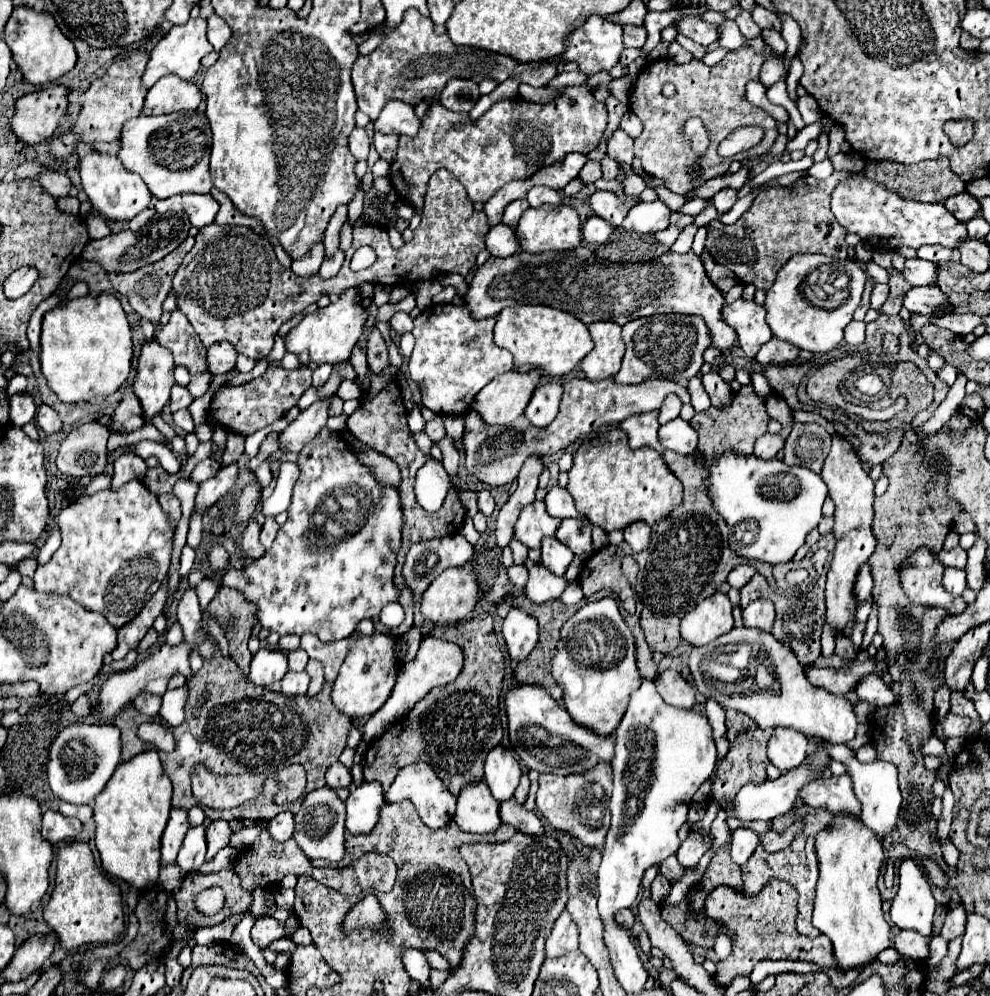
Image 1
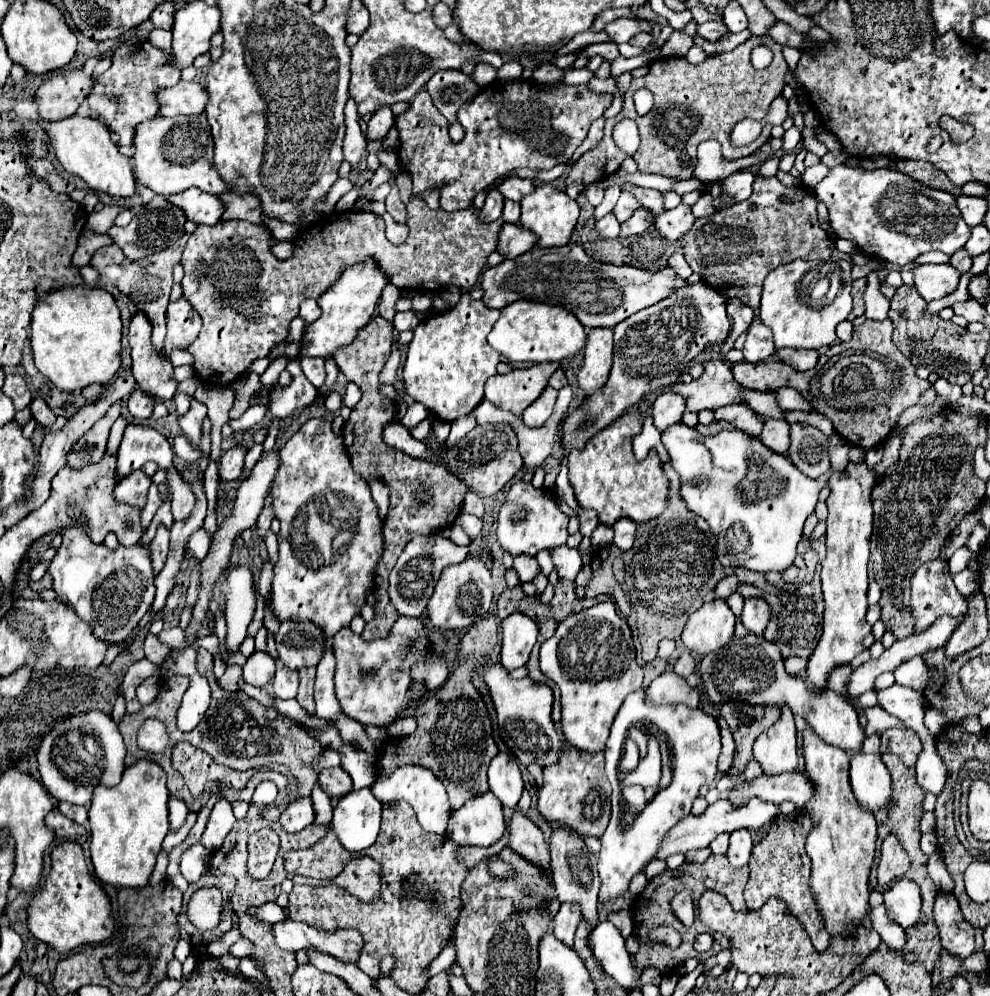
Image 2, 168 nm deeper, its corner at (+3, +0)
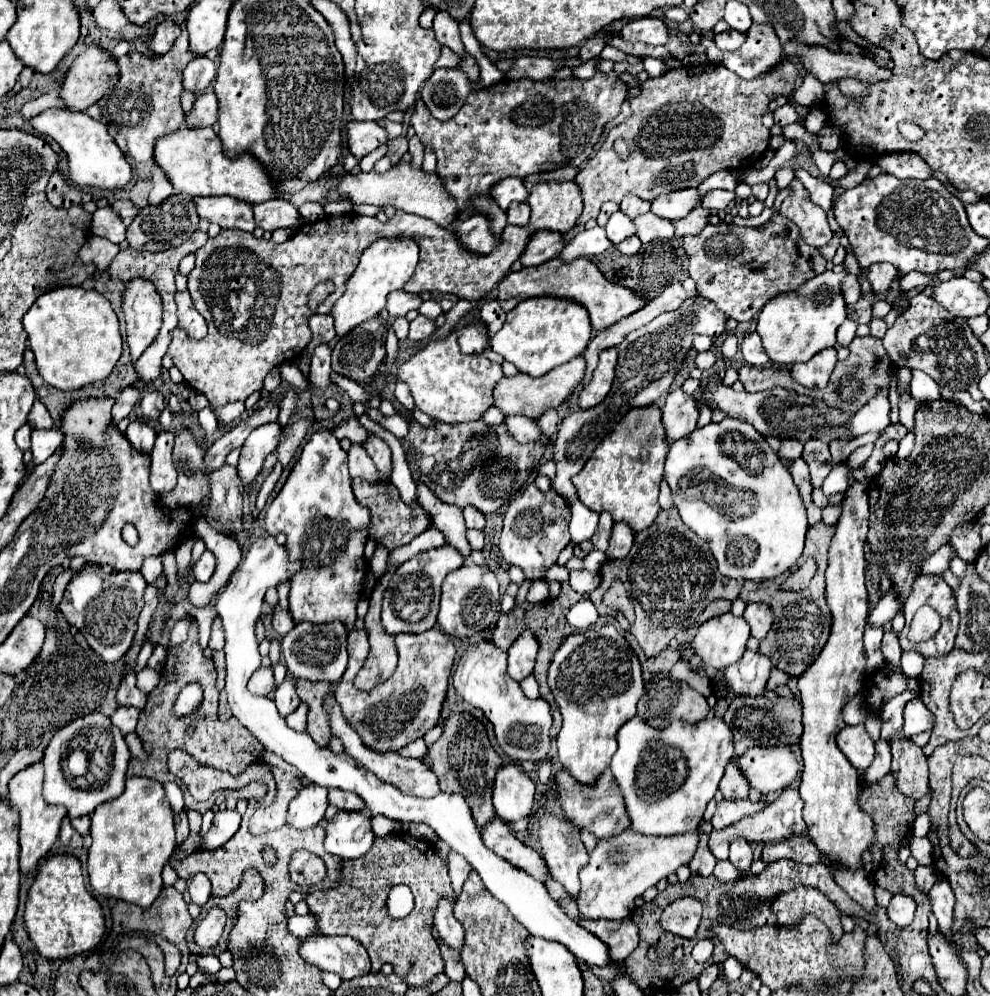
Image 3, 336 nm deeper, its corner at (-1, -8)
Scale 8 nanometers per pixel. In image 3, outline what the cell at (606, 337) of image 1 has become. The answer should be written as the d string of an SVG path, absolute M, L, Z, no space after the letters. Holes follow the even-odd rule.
M605 349L599 355L599 365L593 373L593 379L579 393L579 407L581 409L591 409L593 405L599 405L605 399L605 395L611 389L613 377L615 377L615 363L617 363L615 349Z

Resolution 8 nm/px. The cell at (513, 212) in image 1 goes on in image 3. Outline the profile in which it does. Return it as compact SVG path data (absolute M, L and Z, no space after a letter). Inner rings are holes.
M511 203L507 209L507 217L509 217L507 221L511 225L527 225L529 215L531 215L531 209L527 203Z

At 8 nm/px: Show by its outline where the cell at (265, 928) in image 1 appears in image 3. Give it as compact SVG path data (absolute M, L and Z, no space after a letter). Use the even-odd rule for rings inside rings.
M321 935L303 939L301 957L323 971L337 973L341 979L353 979L371 973L371 959L365 947L349 937Z

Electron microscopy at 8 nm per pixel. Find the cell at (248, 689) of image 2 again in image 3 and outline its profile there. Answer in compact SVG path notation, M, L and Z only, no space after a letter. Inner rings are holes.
M301 701L299 707L287 717L287 725L295 731L305 731L305 719L307 719L307 705Z

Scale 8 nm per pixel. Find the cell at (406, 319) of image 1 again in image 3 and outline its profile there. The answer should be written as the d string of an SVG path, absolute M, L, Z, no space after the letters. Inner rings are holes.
M419 315L415 321L411 321L411 329L409 329L409 335L407 337L409 337L409 341L423 341L433 331L435 331L435 321Z

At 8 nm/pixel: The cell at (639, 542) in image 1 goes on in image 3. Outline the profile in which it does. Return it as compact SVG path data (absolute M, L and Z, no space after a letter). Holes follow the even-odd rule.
M615 523L607 547L609 559L623 559L633 545L633 531L625 523Z

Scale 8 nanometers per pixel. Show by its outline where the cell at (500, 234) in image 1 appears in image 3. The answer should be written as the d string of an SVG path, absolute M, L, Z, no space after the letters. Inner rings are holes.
M535 231L533 239L527 243L525 255L521 255L521 263L525 267L539 267L551 259L555 259L565 247L565 237L557 231Z

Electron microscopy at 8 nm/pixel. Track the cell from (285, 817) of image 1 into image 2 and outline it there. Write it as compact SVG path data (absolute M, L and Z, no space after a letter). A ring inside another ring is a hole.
M297 797L293 803L289 803L289 807L281 813L279 823L287 833L297 833L301 829L305 829L307 825L311 825L313 821L313 803L311 797Z

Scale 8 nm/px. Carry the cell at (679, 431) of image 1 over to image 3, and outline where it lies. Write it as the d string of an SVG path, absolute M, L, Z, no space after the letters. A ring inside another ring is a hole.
M725 417L721 423L709 423L707 427L695 429L689 437L671 443L665 461L665 481L671 487L681 521L699 539L709 543L721 575L753 581L775 579L789 571L801 557L809 523L799 489L765 437L751 423Z

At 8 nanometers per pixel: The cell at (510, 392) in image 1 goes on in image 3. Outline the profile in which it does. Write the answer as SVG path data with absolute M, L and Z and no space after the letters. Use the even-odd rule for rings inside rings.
M579 355L571 359L569 363L555 367L549 371L545 377L529 377L525 373L517 373L515 377L503 377L495 385L493 397L495 405L505 413L505 415L525 415L531 419L539 419L547 409L559 409L561 403L575 391L575 387L583 381L585 377L585 359Z

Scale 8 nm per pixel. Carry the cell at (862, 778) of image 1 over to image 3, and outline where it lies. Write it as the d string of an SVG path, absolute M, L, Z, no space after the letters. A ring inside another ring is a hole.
M879 739L875 743L875 759L871 763L871 767L861 775L861 787L869 787L873 783L879 783L891 769L891 749L889 749L889 741Z

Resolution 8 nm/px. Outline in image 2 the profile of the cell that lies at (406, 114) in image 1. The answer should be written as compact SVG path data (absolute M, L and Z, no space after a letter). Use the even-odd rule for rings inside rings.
M391 105L379 107L367 123L367 139L371 139L371 141L383 139L393 125L395 125L395 115L391 111Z

